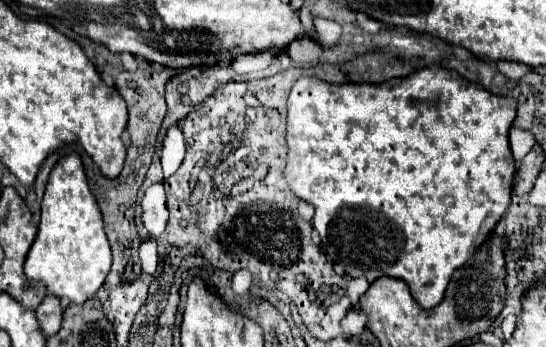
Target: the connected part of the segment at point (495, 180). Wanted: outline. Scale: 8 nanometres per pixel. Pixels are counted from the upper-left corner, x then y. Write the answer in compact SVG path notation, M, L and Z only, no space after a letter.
M430 65L406 77L388 79L384 83L332 85L318 77L300 77L294 83L288 97L288 135L286 135L288 163L286 163L284 177L300 199L314 205L316 213L312 217L312 225L314 229L318 229L322 237L322 249L330 261L344 265L346 275L350 277L362 275L370 283L384 275L398 277L408 283L412 297L420 303L420 307L432 309L442 301L454 269L458 269L490 237L492 229L510 207L510 191L512 191L512 179L516 167L508 143L508 131L516 117L516 107L518 107L516 99L494 95L486 91L482 85L472 81L466 83L466 79L460 77L456 71L448 71L440 65Z

